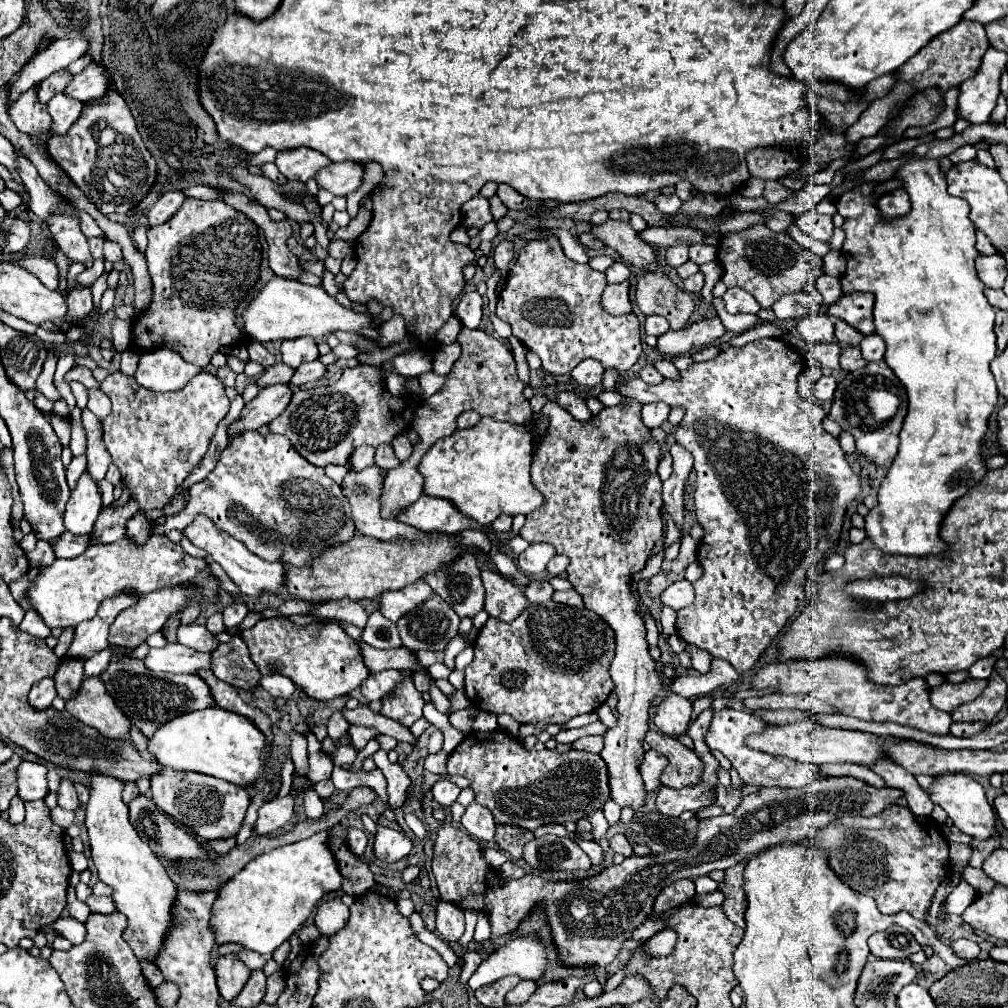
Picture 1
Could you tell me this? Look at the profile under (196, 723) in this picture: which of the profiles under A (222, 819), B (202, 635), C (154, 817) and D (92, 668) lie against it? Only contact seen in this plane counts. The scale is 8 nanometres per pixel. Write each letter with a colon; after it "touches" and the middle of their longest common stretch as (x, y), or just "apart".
A: touches (204, 774)
B: apart
C: apart
D: apart

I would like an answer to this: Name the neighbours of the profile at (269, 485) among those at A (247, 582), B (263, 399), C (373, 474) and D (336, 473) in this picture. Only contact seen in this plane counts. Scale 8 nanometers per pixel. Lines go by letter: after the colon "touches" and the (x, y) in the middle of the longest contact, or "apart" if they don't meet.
A: touches (233, 537)
B: touches (242, 433)
C: touches (343, 496)
D: touches (330, 478)

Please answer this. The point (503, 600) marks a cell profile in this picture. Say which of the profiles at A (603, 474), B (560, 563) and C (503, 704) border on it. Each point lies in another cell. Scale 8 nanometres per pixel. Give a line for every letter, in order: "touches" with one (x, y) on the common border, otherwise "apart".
A: apart
B: apart
C: touches (508, 621)

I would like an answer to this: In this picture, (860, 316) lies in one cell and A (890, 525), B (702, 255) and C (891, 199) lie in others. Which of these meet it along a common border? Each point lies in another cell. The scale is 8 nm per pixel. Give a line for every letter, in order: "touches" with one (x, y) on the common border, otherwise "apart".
A: touches (873, 304)
B: apart
C: apart

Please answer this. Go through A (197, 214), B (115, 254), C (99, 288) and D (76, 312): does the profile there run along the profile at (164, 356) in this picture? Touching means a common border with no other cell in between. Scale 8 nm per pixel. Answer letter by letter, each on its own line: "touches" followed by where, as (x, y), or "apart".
A: touches (176, 354)
B: apart
C: apart
D: apart

